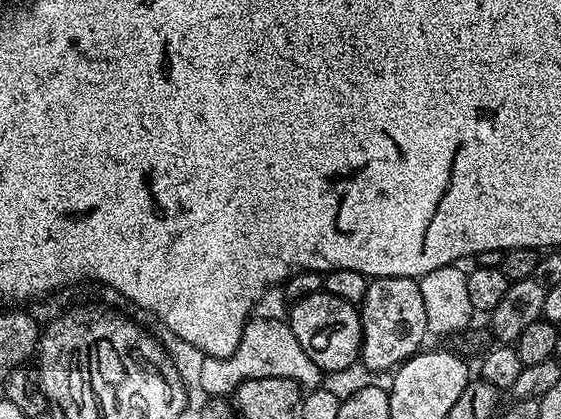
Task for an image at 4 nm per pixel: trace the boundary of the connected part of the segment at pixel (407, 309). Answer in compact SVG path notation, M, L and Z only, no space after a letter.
M376 277L370 281L368 291L360 302L362 315L362 352L361 364L366 364L374 373L393 371L413 357L423 348L422 340L428 337L426 332L426 320L424 319L424 299L420 295L420 287L417 280L412 277Z

